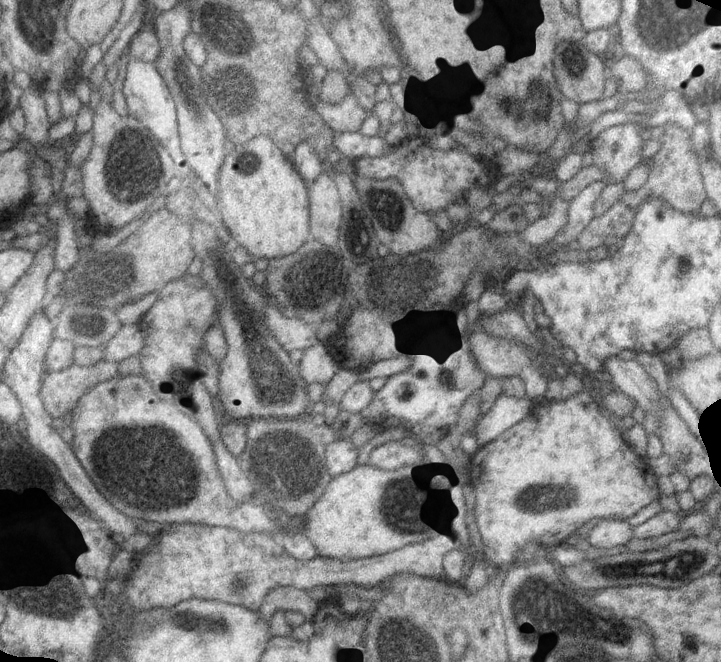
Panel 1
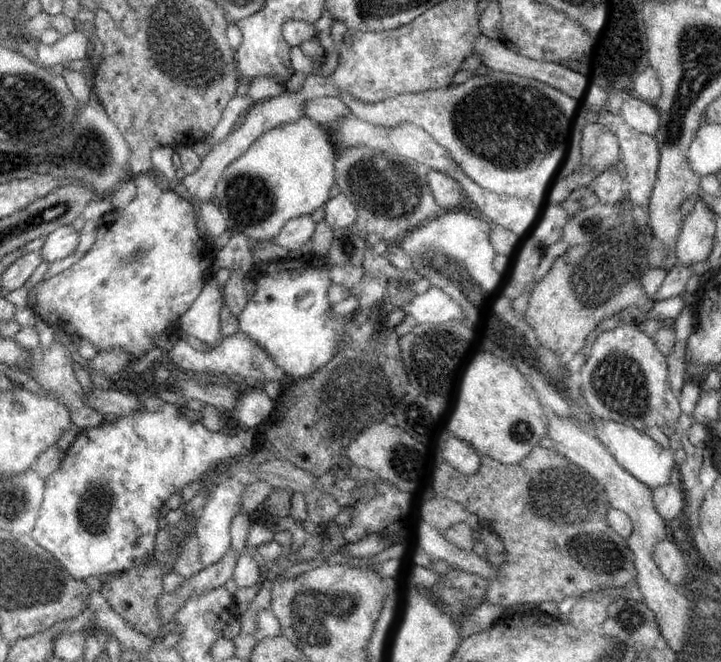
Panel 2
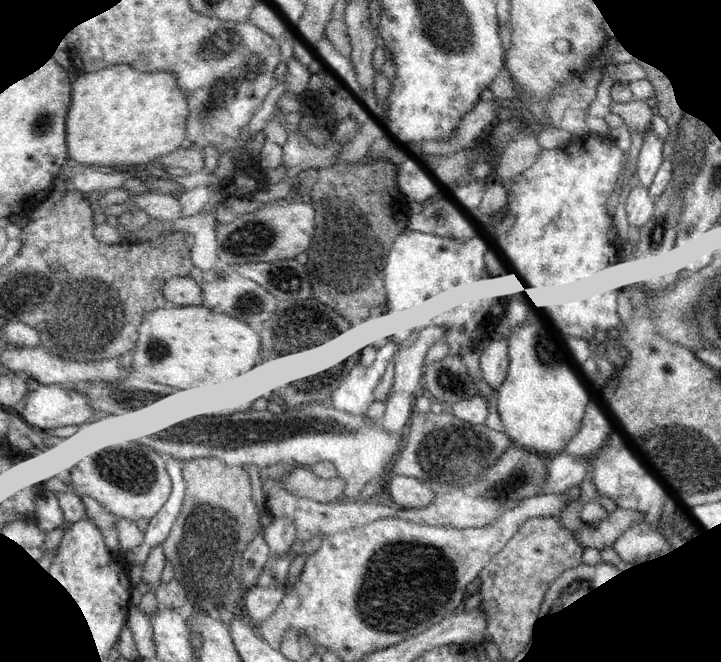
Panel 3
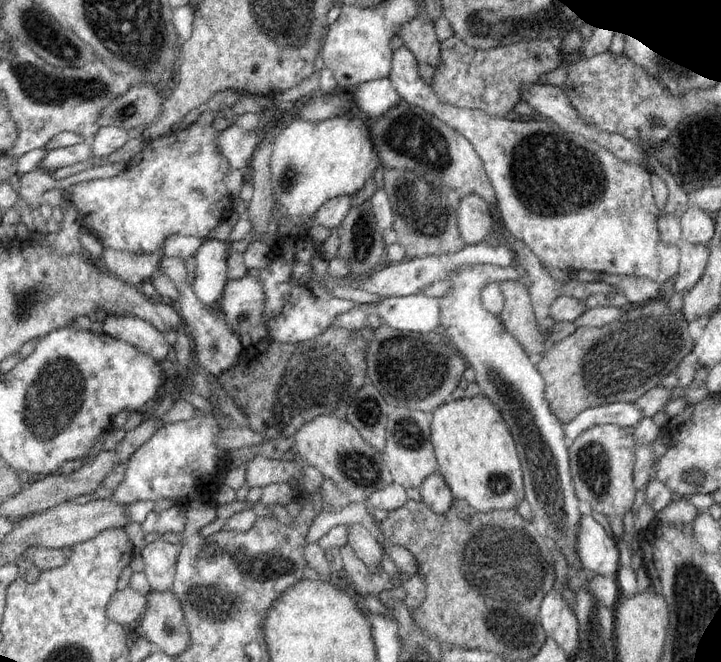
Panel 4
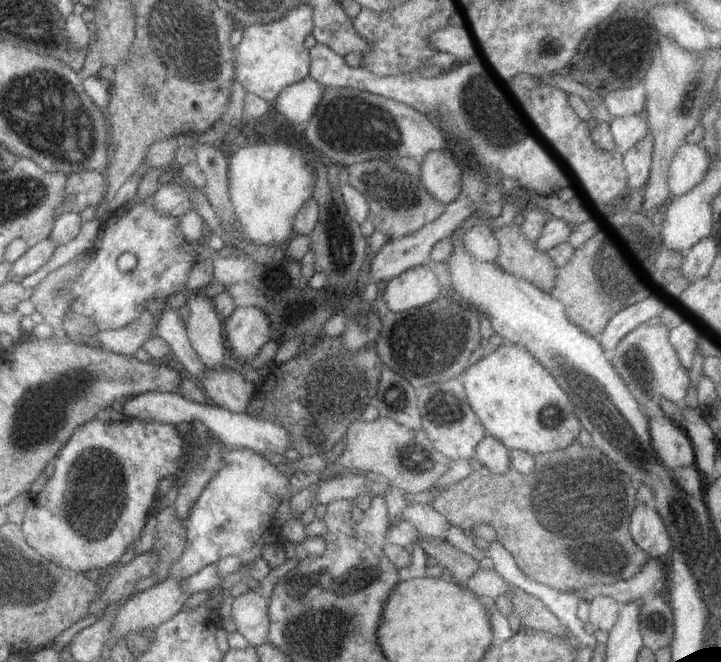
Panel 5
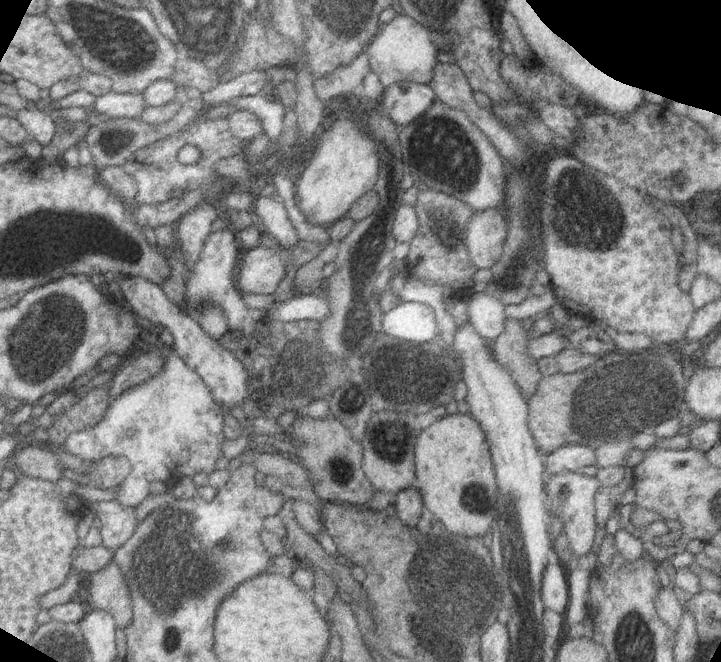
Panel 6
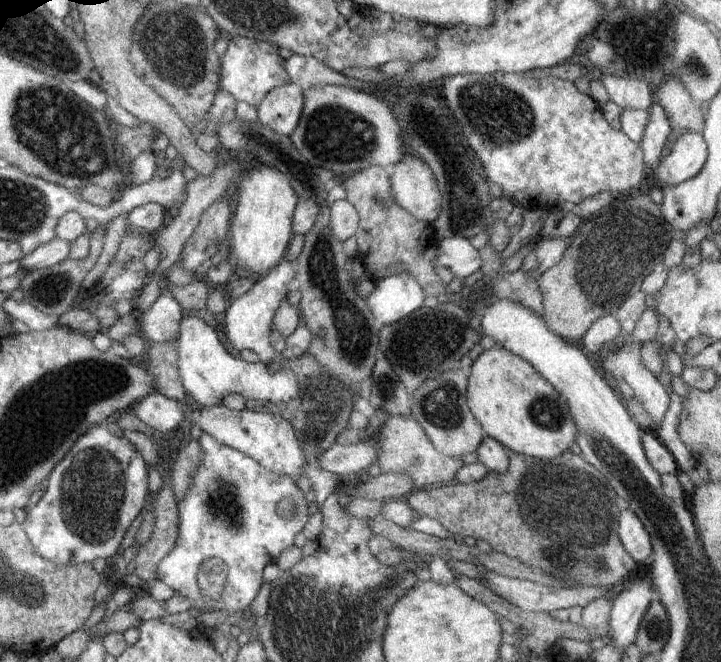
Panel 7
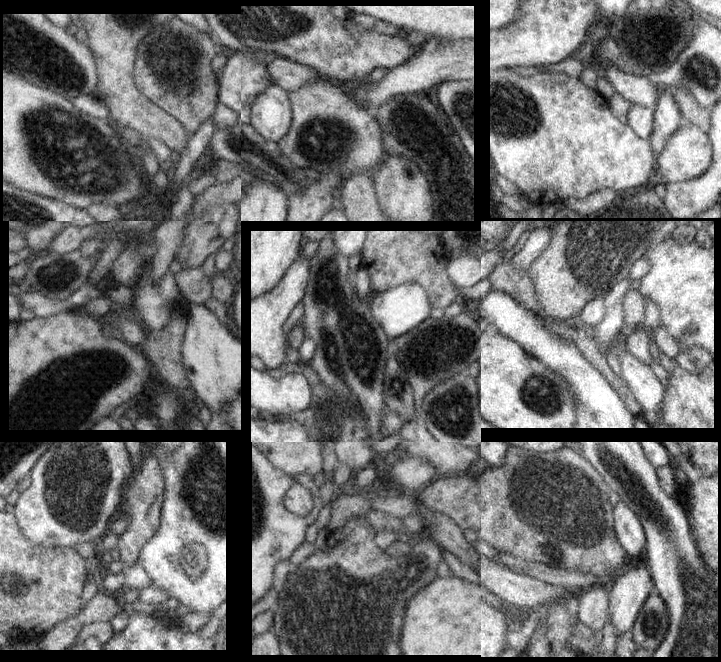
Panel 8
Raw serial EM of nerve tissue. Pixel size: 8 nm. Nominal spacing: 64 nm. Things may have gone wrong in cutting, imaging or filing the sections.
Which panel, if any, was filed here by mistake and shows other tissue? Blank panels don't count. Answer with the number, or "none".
none

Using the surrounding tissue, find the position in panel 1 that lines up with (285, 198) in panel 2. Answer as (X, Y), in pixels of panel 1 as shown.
(382, 488)

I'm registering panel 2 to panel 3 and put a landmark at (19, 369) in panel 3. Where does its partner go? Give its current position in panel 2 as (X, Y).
(649, 506)

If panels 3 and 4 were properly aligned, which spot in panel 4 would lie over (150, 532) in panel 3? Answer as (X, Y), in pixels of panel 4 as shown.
(639, 420)

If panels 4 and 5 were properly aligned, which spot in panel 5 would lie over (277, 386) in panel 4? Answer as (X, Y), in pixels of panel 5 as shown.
(305, 407)

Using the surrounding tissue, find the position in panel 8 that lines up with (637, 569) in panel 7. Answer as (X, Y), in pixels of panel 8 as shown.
(633, 564)

